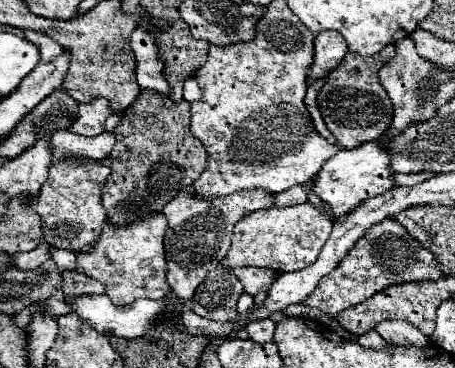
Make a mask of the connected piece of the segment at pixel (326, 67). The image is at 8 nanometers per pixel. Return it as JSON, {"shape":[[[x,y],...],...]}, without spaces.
{"shape":[[[322,31],[314,39],[314,61],[308,69],[308,81],[324,79],[348,53],[346,41],[336,31]]]}

